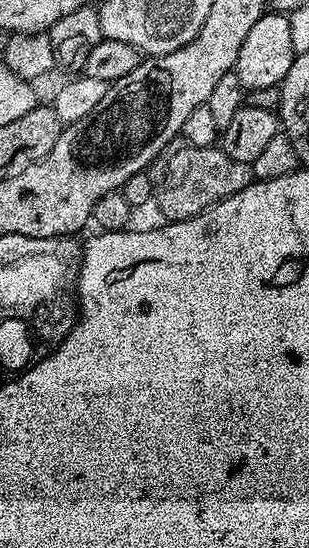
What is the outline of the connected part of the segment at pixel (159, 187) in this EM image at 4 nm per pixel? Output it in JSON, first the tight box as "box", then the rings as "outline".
{"box":[153,144,253,222],"outline":[[[179,144],[166,155],[166,158],[163,175],[154,179],[153,202],[154,205],[159,205],[164,219],[173,222],[180,222],[210,210],[221,200],[240,194],[253,180],[250,165],[241,160],[233,160],[233,156],[229,156],[218,145]]]}

